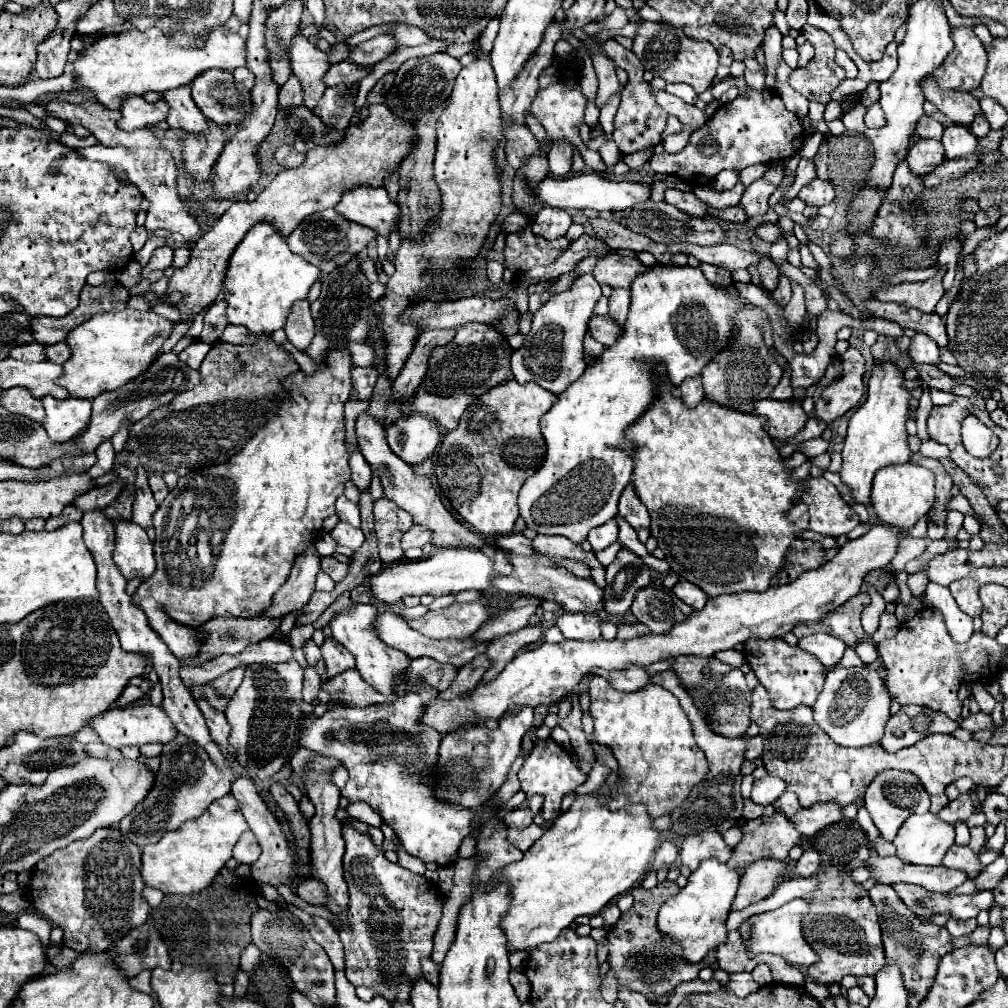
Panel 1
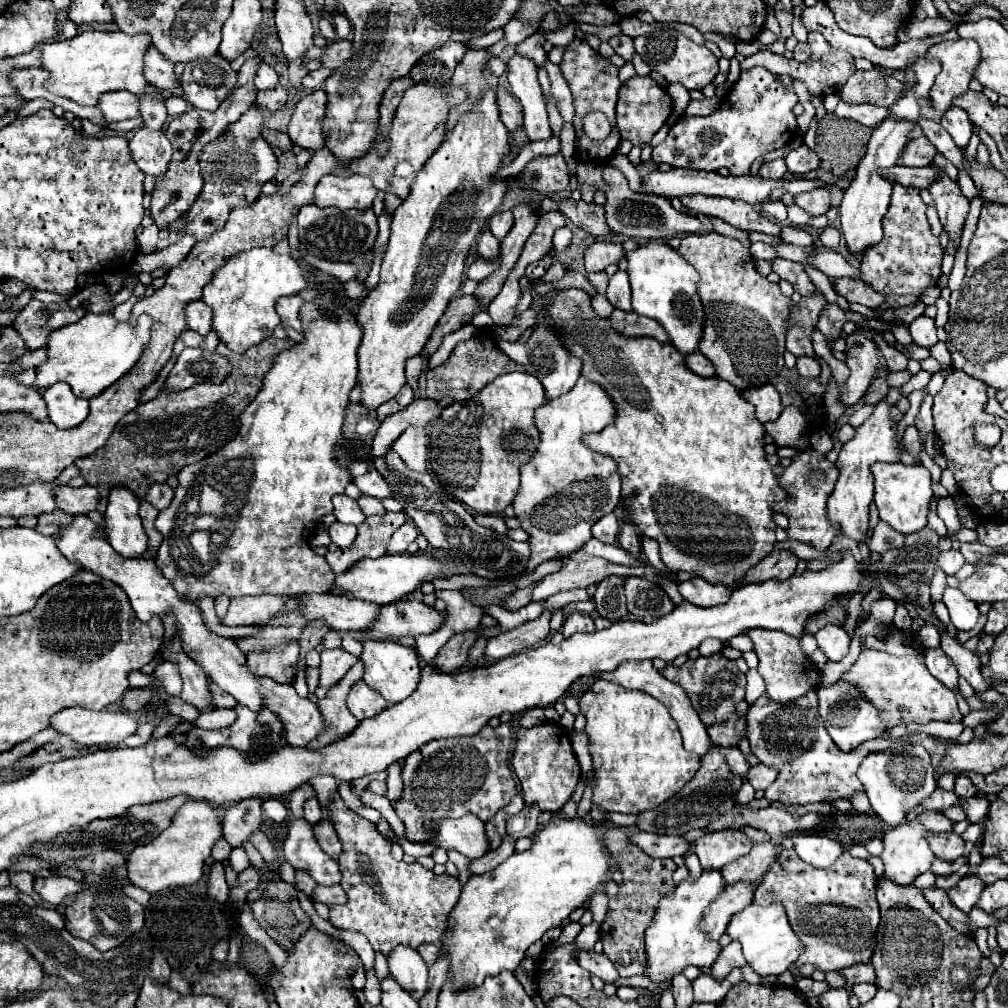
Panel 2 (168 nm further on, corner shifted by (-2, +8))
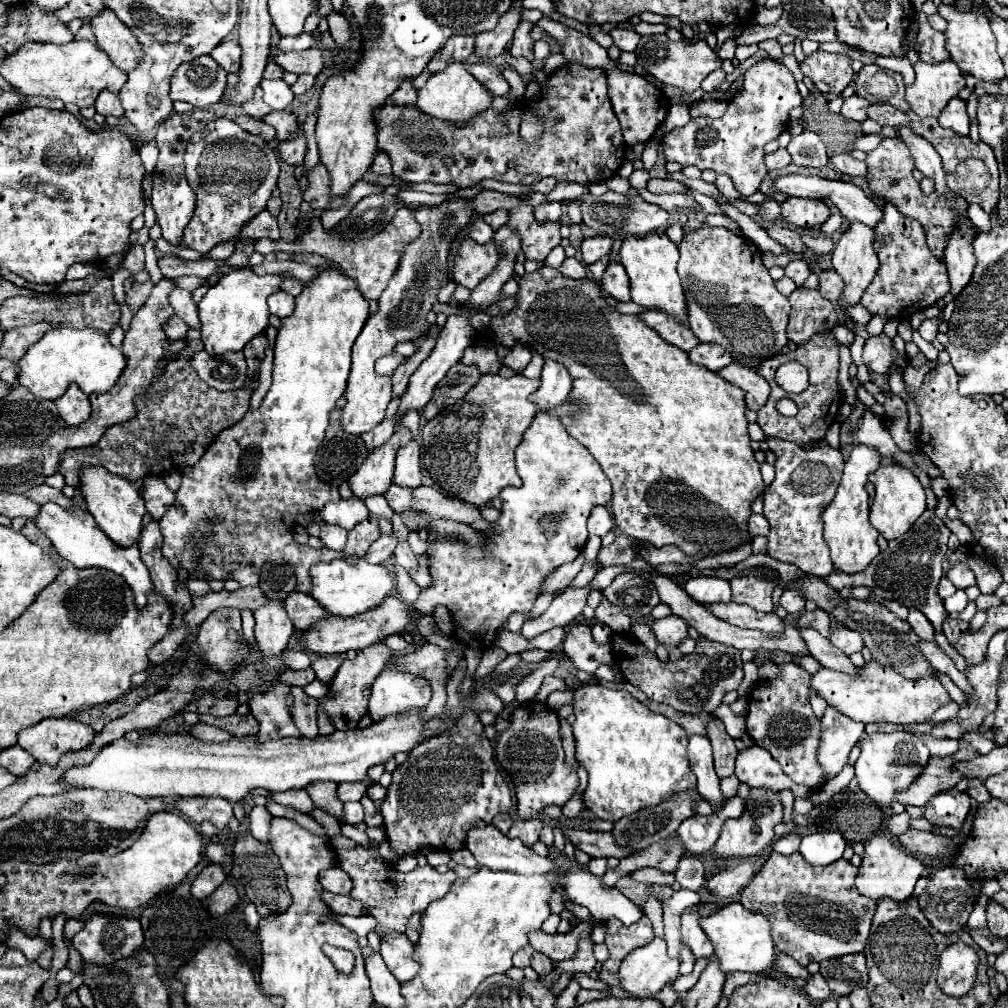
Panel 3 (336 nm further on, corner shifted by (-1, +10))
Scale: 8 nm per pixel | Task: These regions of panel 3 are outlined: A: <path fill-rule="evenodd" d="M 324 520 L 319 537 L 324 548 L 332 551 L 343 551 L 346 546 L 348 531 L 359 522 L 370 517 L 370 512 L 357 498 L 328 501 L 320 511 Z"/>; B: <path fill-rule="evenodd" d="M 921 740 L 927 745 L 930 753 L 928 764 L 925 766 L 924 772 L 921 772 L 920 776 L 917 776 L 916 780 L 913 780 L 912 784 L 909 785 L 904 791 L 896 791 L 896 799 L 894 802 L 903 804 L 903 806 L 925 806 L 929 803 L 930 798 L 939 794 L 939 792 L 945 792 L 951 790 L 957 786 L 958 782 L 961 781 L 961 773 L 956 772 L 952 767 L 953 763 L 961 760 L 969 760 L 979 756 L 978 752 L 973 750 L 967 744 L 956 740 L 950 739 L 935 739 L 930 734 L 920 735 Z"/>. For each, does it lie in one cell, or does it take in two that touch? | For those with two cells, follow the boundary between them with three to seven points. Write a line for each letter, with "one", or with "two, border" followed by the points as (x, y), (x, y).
A: two, border (324, 523), (340, 525), (348, 530)
B: two, border (961, 742), (959, 748), (952, 755), (930, 757)

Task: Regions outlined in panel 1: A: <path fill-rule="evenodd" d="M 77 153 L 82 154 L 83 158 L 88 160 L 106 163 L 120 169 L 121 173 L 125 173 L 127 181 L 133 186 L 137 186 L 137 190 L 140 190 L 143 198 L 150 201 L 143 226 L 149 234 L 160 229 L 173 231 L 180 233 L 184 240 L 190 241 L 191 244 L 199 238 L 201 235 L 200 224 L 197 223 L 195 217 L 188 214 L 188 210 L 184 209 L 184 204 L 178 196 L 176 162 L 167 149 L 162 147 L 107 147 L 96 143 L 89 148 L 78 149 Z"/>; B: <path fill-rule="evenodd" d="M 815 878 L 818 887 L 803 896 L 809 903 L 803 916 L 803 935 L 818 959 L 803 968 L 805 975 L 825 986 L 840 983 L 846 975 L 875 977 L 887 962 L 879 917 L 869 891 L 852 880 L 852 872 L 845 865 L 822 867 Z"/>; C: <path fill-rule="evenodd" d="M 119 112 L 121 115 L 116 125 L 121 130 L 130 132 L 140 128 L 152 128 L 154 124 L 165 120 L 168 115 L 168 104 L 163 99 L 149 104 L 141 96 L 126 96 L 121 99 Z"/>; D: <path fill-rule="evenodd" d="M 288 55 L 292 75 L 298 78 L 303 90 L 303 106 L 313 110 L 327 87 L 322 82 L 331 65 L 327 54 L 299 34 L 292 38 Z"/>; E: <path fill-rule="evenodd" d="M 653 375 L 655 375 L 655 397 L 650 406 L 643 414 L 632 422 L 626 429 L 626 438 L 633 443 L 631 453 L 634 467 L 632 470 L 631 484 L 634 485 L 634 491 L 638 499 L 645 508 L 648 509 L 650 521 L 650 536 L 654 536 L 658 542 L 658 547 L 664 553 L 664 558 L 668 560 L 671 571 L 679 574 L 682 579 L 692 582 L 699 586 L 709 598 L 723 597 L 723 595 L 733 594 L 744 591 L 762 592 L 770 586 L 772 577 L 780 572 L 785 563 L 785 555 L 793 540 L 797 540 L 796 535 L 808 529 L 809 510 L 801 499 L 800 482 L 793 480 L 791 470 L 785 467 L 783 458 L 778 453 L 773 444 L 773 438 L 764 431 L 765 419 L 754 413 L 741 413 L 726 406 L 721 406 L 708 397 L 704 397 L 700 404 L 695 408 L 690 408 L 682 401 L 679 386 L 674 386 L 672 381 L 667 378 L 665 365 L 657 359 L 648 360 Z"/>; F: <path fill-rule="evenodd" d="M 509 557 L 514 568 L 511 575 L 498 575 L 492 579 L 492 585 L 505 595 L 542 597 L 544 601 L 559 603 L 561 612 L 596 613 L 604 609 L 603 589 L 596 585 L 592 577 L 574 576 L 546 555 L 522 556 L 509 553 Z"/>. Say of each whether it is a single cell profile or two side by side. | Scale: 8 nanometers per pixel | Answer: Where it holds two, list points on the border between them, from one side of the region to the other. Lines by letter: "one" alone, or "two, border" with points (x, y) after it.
A: one
B: one
C: one
D: one
E: one
F: one

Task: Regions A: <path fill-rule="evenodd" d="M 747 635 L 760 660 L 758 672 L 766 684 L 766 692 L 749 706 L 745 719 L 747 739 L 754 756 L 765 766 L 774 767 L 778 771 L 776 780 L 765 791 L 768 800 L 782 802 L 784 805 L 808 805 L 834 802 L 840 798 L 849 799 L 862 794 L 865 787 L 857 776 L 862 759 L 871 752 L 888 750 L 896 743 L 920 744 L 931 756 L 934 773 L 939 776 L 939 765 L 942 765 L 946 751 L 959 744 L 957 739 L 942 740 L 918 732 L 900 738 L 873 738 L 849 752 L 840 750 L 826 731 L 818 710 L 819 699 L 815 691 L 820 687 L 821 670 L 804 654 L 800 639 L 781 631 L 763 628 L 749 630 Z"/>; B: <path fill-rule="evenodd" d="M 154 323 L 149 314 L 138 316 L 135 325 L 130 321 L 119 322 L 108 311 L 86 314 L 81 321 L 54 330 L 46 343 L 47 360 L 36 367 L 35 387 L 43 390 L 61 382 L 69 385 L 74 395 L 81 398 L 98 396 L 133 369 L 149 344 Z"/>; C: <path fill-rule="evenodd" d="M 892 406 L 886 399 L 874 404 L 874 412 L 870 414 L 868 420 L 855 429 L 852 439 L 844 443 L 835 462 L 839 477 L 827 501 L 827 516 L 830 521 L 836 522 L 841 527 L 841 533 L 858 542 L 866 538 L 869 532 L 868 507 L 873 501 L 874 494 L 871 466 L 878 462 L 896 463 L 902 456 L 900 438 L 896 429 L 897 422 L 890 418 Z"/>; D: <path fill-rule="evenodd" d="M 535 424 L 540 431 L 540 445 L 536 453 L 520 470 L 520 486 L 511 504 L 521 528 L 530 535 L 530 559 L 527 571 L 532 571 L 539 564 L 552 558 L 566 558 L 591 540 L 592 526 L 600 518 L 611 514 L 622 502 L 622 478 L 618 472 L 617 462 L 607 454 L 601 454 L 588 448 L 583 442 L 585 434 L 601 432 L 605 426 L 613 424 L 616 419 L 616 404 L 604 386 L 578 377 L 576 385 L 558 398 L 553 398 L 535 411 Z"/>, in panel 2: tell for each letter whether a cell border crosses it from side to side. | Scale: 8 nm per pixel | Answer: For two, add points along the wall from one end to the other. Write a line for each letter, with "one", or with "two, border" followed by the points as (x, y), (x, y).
A: two, border (814, 691), (810, 690), (804, 695), (786, 703), (773, 701), (764, 693)
B: one
C: one
D: one

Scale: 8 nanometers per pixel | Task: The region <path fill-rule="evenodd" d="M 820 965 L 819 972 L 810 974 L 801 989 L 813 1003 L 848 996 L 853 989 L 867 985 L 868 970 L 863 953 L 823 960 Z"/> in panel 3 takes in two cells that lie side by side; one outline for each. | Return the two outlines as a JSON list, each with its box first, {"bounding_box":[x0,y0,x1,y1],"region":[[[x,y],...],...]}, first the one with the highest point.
[{"bounding_box":[819,953,868,997],"region":[[[863,953],[847,954],[820,962],[819,973],[827,982],[833,997],[848,996],[855,988],[864,988],[868,970]]]},{"bounding_box":[802,972,833,1003],"region":[[[819,972],[817,974],[810,974],[809,980],[805,982],[805,986],[802,987],[802,991],[807,997],[812,1000],[813,1003],[822,1003],[833,998],[831,989],[823,976]]]}]

